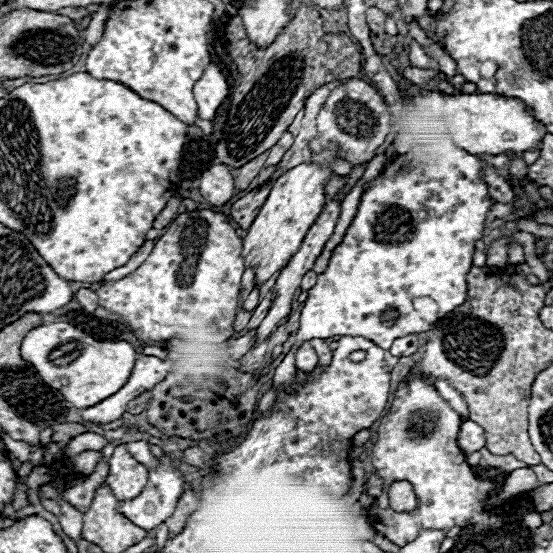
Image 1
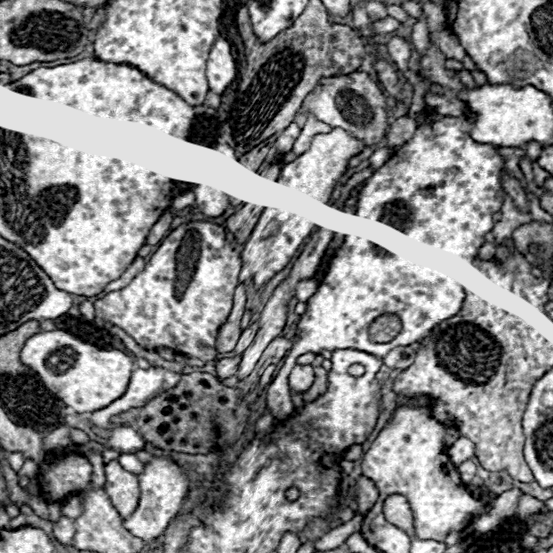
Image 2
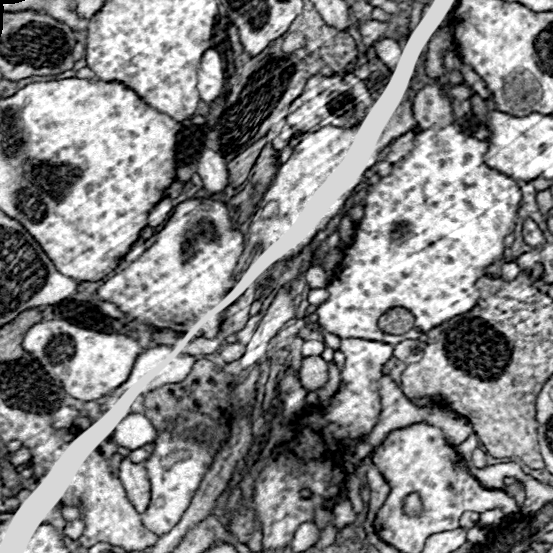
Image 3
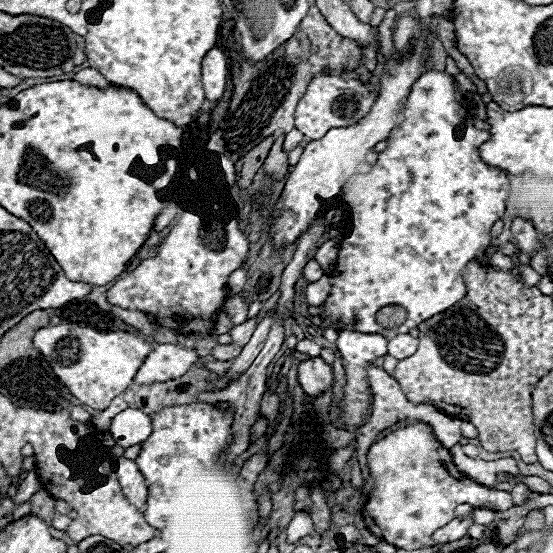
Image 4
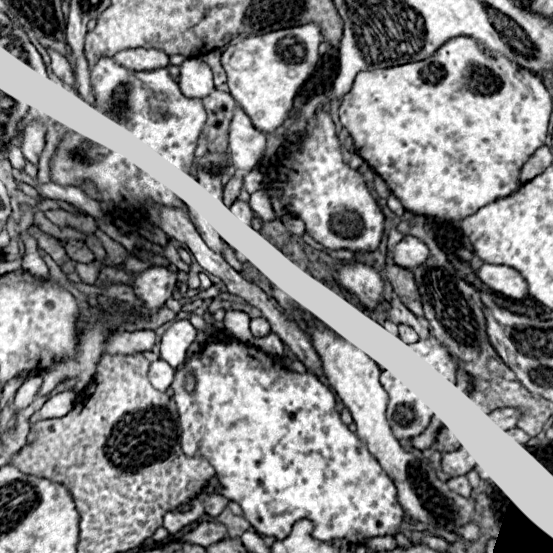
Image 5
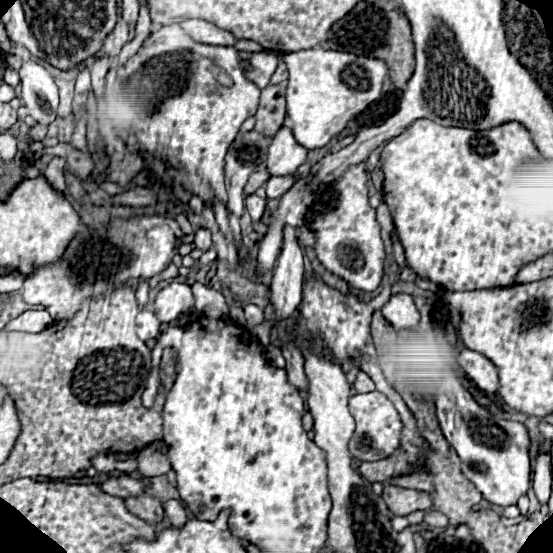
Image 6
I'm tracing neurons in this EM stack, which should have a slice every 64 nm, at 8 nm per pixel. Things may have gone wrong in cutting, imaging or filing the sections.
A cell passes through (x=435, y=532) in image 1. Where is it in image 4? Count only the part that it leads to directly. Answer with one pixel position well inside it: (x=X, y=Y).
(x=457, y=530)

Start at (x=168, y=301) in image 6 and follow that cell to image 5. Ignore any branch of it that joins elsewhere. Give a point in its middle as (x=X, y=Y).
(x=176, y=344)

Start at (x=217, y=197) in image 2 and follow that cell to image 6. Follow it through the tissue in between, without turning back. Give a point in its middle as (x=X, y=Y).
(x=401, y=314)

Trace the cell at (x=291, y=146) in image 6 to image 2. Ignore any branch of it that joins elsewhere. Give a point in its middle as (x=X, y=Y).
(x=145, y=384)

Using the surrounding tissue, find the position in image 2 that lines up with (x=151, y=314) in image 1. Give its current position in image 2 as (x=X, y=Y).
(x=145, y=328)

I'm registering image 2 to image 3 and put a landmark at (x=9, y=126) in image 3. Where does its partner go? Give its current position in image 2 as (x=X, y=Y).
(x=3, y=145)

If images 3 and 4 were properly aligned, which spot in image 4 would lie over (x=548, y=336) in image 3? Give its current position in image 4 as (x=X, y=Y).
(x=540, y=330)

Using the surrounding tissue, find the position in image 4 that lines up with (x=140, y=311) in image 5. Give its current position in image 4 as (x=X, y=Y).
(x=351, y=389)

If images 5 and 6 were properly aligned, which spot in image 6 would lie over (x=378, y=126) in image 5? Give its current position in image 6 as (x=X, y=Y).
(x=412, y=175)

